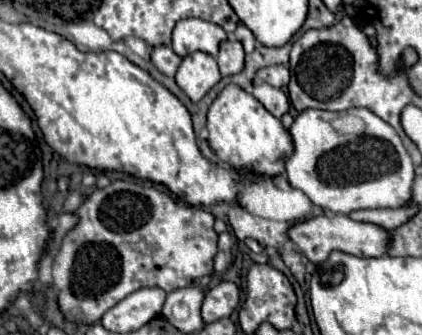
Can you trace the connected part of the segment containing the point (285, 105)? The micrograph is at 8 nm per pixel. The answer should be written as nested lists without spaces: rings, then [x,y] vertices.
[[[257,83],[253,89],[253,97],[277,119],[281,119],[289,111],[289,97],[281,89],[275,89],[267,83]]]

